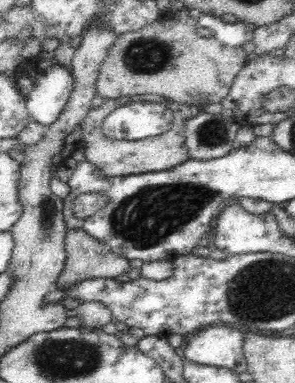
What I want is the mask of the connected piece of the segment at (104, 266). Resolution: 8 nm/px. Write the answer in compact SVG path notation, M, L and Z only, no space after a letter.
M82 228L68 229L63 244L67 260L55 284L59 290L75 286L83 280L113 279L132 269L128 258L117 255Z

